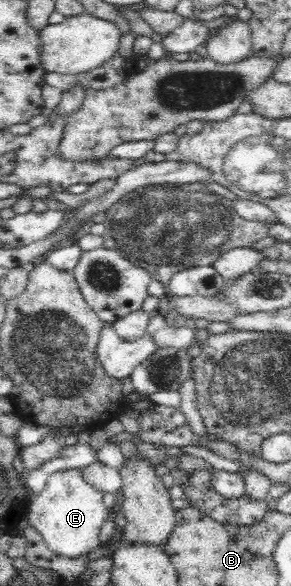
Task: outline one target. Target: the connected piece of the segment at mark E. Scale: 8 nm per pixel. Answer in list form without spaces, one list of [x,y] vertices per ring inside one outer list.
[[[66,468],[51,473],[42,489],[28,506],[29,524],[37,529],[56,555],[80,557],[103,545],[99,532],[110,513],[104,506],[103,493],[85,481],[83,468]]]

